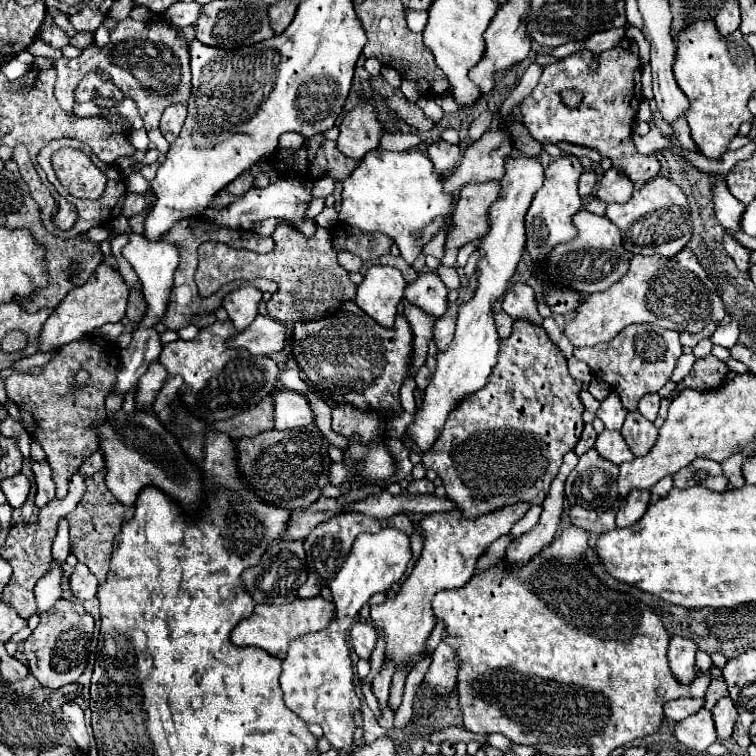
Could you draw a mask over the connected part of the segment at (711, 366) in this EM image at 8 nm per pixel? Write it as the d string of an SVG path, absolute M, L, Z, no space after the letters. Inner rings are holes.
M709 355L705 359L697 359L693 363L691 373L677 385L675 393L683 391L683 389L697 389L697 391L715 389L715 387L719 387L723 383L725 373L727 373L727 367L717 357Z

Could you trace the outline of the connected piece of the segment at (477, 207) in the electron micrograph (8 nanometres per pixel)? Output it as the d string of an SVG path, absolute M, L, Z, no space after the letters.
M499 181L469 183L461 189L453 213L453 227L445 243L445 257L441 259L443 265L455 267L459 247L483 237L485 231L489 231L489 207L497 201L499 189Z

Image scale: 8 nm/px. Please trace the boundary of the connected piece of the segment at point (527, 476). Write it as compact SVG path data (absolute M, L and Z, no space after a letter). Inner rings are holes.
M517 319L513 323L511 337L499 341L499 361L487 387L467 397L449 415L439 439L421 455L421 465L425 469L433 469L443 479L447 497L453 499L469 517L485 515L497 507L519 501L541 505L561 467L563 455L569 453L581 437L583 405L579 401L579 391L581 383L569 375L567 359L547 337L545 329L525 319Z

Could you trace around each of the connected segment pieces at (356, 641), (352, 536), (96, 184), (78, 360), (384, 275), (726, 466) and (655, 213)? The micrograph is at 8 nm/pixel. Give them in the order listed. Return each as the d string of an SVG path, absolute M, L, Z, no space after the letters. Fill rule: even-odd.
M355 623L349 631L349 643L361 659L369 661L373 649L375 649L375 643L377 643L377 633L375 633L373 625L371 623Z
M349 513L349 515L337 515L321 525L317 525L305 539L303 539L303 545L305 545L305 553L307 553L307 559L309 559L309 579L307 583L301 587L299 591L299 597L305 599L305 597L317 597L319 591L323 587L327 587L337 571L343 567L343 561L347 559L347 555L351 553L351 547L353 547L353 541L357 539L357 535L361 531L365 533L379 533L383 527L381 527L381 521L375 519L375 517L369 517L369 515L363 515L363 513Z
M61 147L53 153L51 163L59 183L67 189L69 195L79 199L99 199L103 195L103 173L81 149Z
M87 335L75 343L67 343L59 349L49 365L43 367L41 375L13 373L5 379L7 397L17 405L23 429L35 439L53 467L53 481L57 485L57 499L63 499L69 489L71 475L81 463L97 451L95 423L105 415L105 397L115 389L119 371L119 347L103 337ZM87 371L89 379L85 385L77 385L75 373Z
M373 265L365 273L363 283L357 287L355 303L383 327L393 327L405 287L407 281L399 269Z
M737 453L737 455L731 455L729 459L725 459L721 463L723 471L725 471L725 477L729 479L731 485L735 487L743 487L745 485L745 479L743 479L743 473L741 473L741 467L743 467L743 455Z
M661 175L647 181L643 187L635 189L633 197L627 203L609 203L607 217L621 229L623 247L633 255L659 253L663 257L673 257L675 253L685 249L693 233L685 193Z

